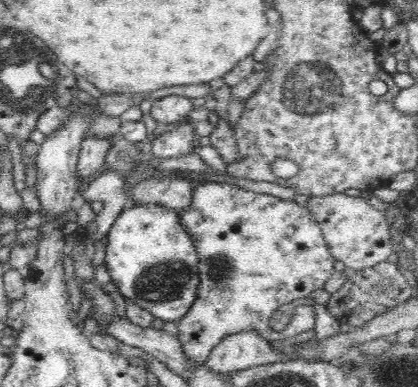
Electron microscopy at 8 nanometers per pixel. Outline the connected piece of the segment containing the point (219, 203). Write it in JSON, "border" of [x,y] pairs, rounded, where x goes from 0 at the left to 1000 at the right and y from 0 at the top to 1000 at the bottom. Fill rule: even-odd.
{"border":[[[481,468],[462,486],[457,532],[428,543],[433,576],[462,618],[476,664],[476,744],[462,791],[438,811],[423,837],[423,873],[435,886],[455,946],[481,946],[500,928],[505,904],[545,863],[589,853],[615,855],[644,881],[677,881],[725,863],[754,842],[754,798],[744,788],[715,788],[675,850],[653,848],[646,827],[658,804],[687,783],[744,765],[744,755],[775,744],[799,703],[804,672],[770,607],[768,587],[732,532],[667,514],[648,504],[610,499],[548,473]]]}

